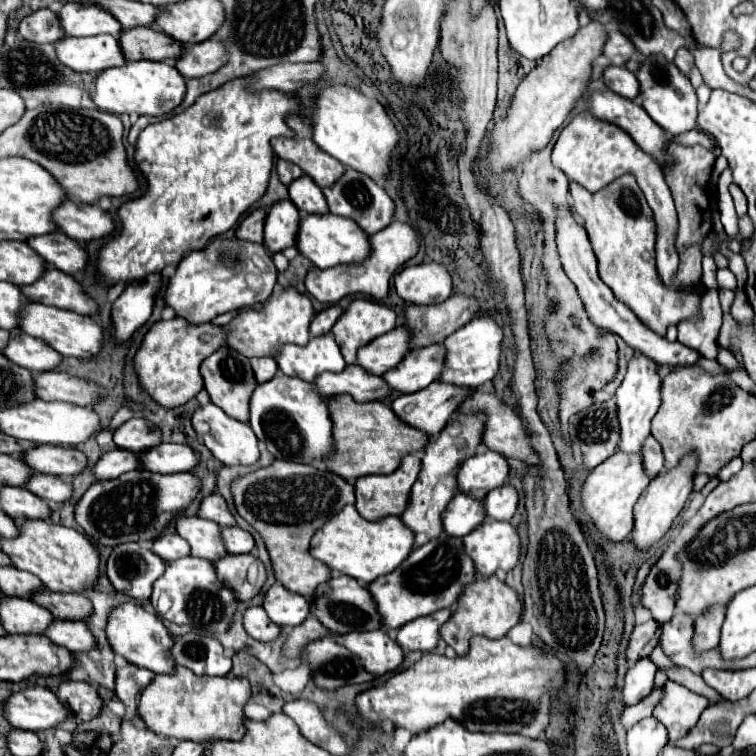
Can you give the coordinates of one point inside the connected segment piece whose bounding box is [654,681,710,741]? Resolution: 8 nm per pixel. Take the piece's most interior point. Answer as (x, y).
(680, 709)

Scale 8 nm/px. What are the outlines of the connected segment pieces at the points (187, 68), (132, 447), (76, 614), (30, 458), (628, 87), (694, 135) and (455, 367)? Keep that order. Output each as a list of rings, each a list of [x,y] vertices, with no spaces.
[[[208,39],[198,45],[188,45],[184,55],[176,61],[176,69],[186,79],[196,79],[218,71],[224,63],[228,63],[228,49],[224,49],[220,41]]]
[[[134,417],[118,427],[118,431],[114,433],[114,443],[120,449],[142,453],[160,443],[160,429],[152,427],[150,421]]]
[[[44,589],[34,595],[34,601],[62,621],[84,621],[84,617],[92,613],[92,603],[84,595],[76,593],[50,593]]]
[[[38,445],[36,449],[26,451],[24,461],[38,473],[48,473],[56,477],[70,477],[82,473],[88,465],[88,459],[80,449],[54,445]]]
[[[608,67],[604,71],[604,83],[610,91],[626,97],[626,99],[636,99],[640,93],[640,83],[636,81],[636,75],[628,71],[626,67]]]
[[[694,129],[692,131],[682,133],[682,135],[678,135],[675,137],[669,137],[666,142],[666,148],[668,148],[668,145],[670,143],[680,143],[681,145],[695,145],[700,144],[703,146],[709,146],[711,145],[712,151],[715,153],[719,150],[719,148],[714,144],[713,141],[709,138],[708,135],[706,135],[704,132],[702,132],[699,129]]]
[[[474,317],[468,325],[458,329],[444,341],[448,355],[446,355],[446,369],[440,381],[462,387],[480,387],[484,381],[494,379],[494,375],[500,369],[502,341],[504,341],[502,327],[492,317]]]

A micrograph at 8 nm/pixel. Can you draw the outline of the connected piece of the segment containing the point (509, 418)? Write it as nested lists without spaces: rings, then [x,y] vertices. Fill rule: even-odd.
[[[474,389],[474,395],[468,397],[460,409],[460,413],[476,413],[476,411],[484,411],[486,413],[486,429],[484,429],[484,437],[482,443],[492,449],[502,453],[508,459],[518,459],[526,465],[536,465],[536,449],[532,449],[530,437],[528,437],[528,429],[524,429],[520,417],[514,413],[512,407],[504,405],[494,393],[482,393],[478,389]]]

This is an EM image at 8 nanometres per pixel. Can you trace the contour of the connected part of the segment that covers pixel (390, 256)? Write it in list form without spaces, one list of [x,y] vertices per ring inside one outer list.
[[[392,221],[386,229],[382,229],[380,233],[370,237],[372,243],[372,255],[366,261],[360,263],[350,263],[350,265],[340,265],[336,269],[310,269],[306,275],[306,289],[312,297],[316,297],[320,303],[336,303],[342,297],[348,295],[368,295],[376,301],[382,301],[388,297],[390,291],[390,277],[408,261],[412,259],[418,249],[420,249],[420,241],[418,241],[418,233],[406,225],[406,223],[398,223]]]

